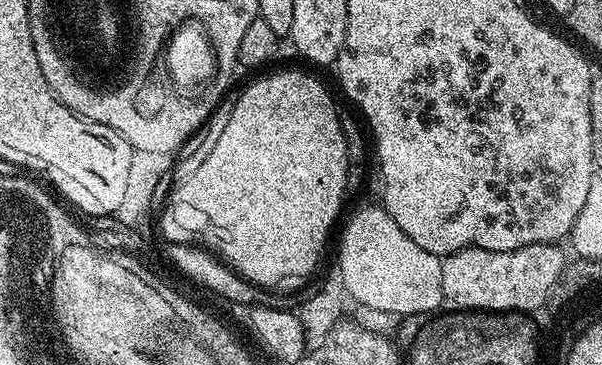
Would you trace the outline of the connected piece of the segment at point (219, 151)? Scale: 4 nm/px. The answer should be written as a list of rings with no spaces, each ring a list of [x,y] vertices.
[[[280,70],[277,74],[268,74],[257,82],[252,82],[240,94],[240,99],[232,106],[216,146],[208,150],[208,162],[200,166],[168,198],[164,206],[164,215],[160,218],[160,230],[172,244],[199,244],[219,256],[231,266],[241,278],[247,278],[253,284],[260,282],[284,282],[288,274],[312,274],[320,262],[320,253],[328,242],[328,233],[340,214],[340,205],[344,202],[344,189],[348,186],[348,142],[344,139],[344,126],[340,123],[340,114],[336,111],[336,102],[332,94],[312,74],[303,74],[300,70]]]

